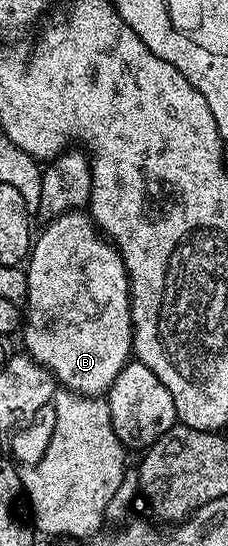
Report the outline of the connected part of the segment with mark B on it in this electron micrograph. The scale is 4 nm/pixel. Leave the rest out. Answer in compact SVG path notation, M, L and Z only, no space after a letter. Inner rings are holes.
M71 210L62 216L51 219L44 231L35 235L32 249L26 259L26 273L28 276L28 300L26 309L22 314L22 335L24 334L23 349L38 364L42 364L56 379L63 389L72 390L76 394L86 394L89 396L107 395L108 389L114 384L118 372L133 357L132 353L132 309L130 308L130 284L128 283L128 269L122 260L122 256L117 252L115 246L100 233L96 223L93 222L91 213L84 210Z

